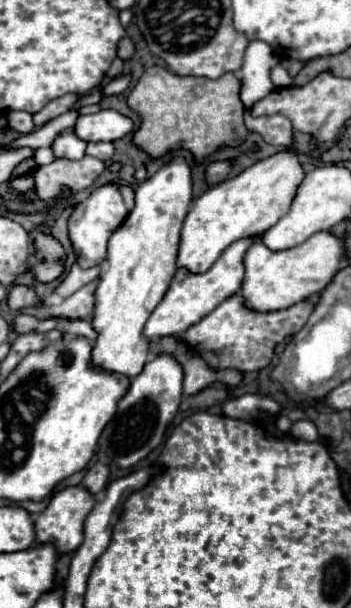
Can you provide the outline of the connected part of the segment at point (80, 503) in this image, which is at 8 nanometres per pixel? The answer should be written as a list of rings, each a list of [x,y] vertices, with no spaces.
[[[75,485],[75,487],[67,487],[63,491],[57,491],[49,505],[33,515],[35,521],[35,543],[43,545],[43,543],[53,543],[61,553],[65,551],[73,551],[81,545],[83,541],[83,523],[87,519],[87,515],[91,513],[91,509],[95,507],[95,497],[87,491],[87,487],[83,485]]]

